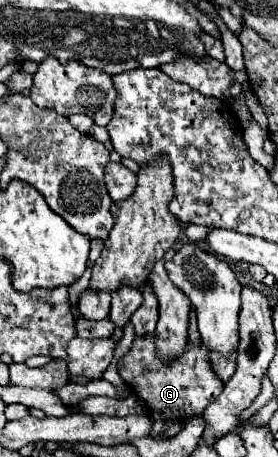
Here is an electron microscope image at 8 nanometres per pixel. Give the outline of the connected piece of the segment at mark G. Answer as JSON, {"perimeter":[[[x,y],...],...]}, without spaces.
{"perimeter":[[[137,335],[131,349],[117,361],[117,371],[121,379],[129,383],[141,399],[145,399],[149,413],[155,419],[151,431],[153,439],[159,439],[159,431],[167,419],[175,419],[181,415],[201,415],[205,407],[223,391],[223,381],[217,379],[215,371],[211,371],[211,361],[207,359],[209,349],[203,347],[203,343],[193,345],[189,341],[187,345],[187,355],[183,355],[183,359],[175,359],[175,363],[159,363],[159,359],[155,359],[155,335]]]}

